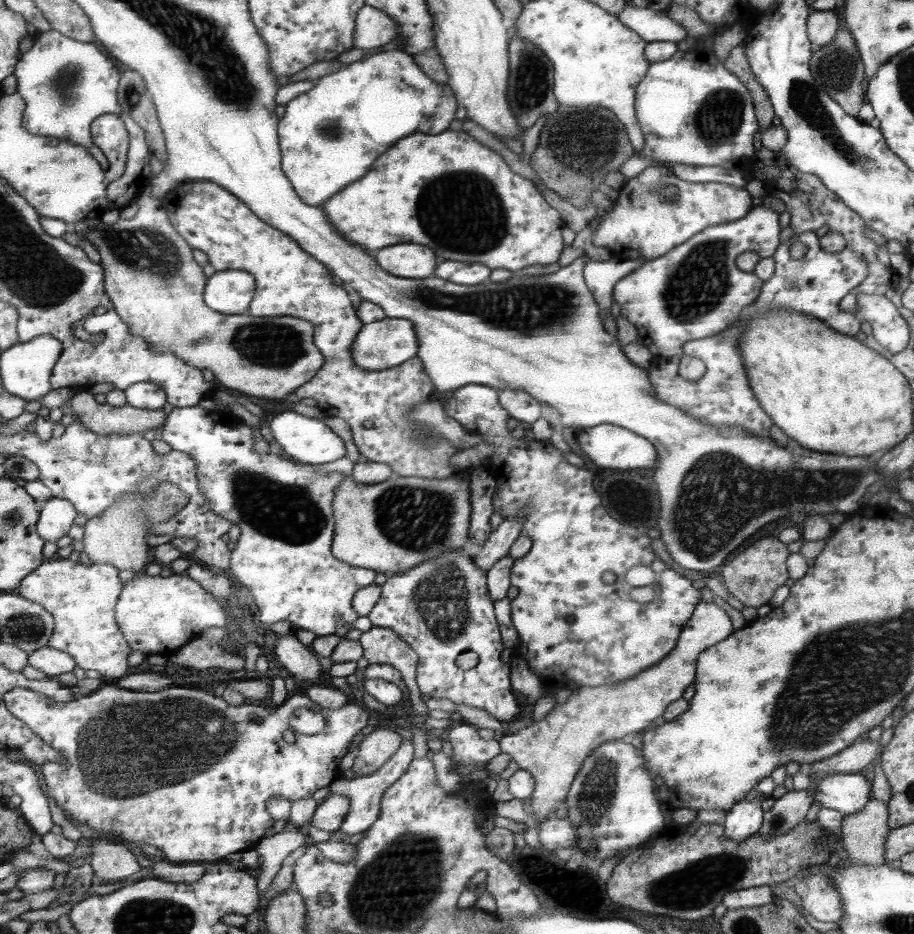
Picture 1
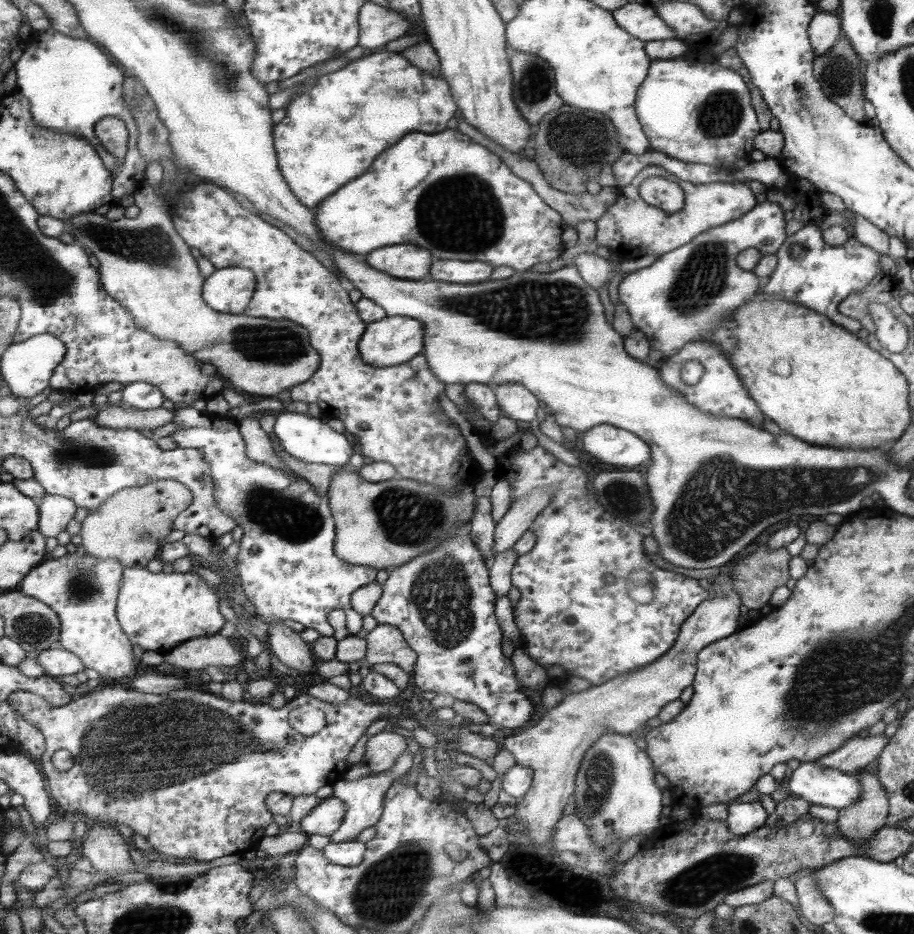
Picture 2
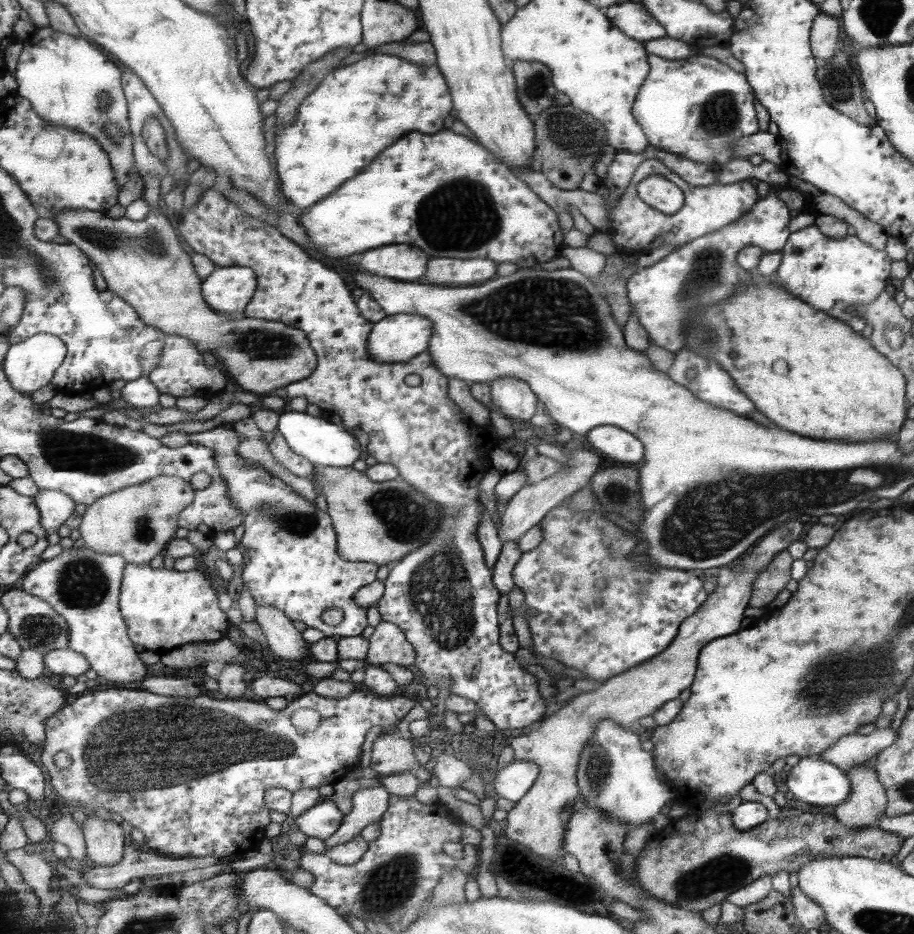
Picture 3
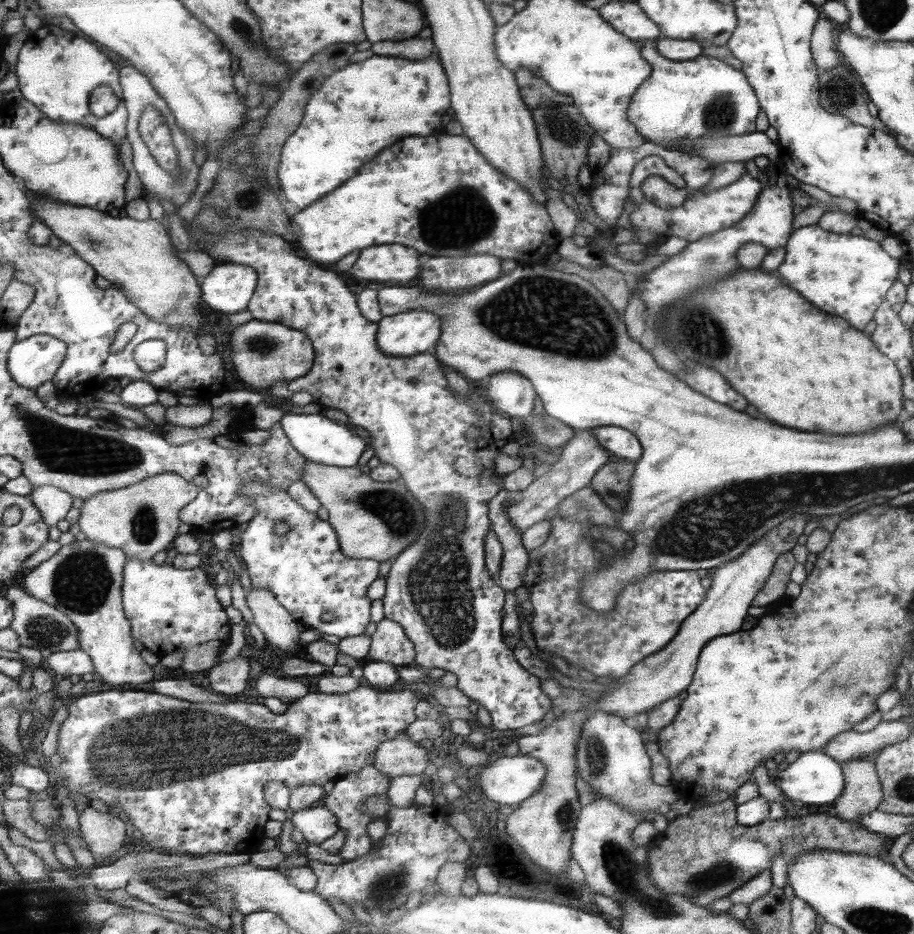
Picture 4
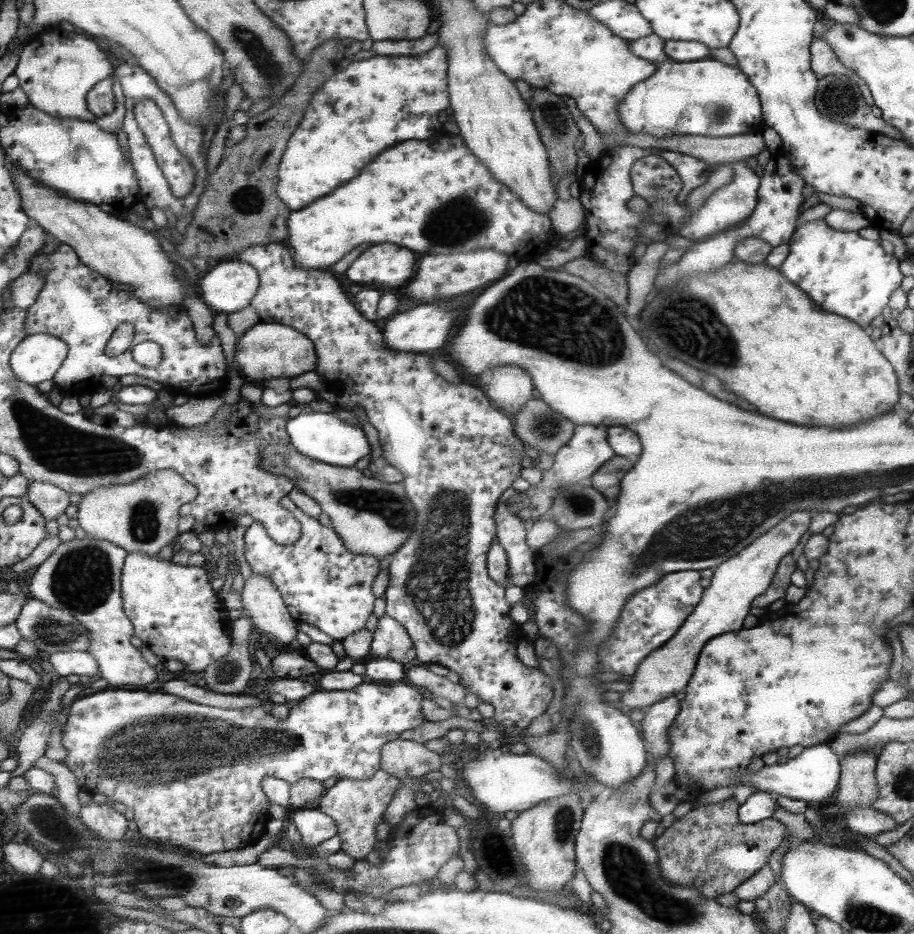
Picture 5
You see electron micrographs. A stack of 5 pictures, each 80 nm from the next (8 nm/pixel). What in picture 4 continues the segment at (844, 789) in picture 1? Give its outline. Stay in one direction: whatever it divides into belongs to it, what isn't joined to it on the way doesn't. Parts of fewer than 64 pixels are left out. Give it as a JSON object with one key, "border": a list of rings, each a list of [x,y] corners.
{"border":[[[822,748],[800,753],[800,755],[789,765],[782,765],[774,774],[775,777],[769,779],[771,790],[780,790],[784,797],[791,801],[799,801],[803,805],[823,804],[833,805],[844,790],[844,776],[840,767],[830,756],[827,756]]]}

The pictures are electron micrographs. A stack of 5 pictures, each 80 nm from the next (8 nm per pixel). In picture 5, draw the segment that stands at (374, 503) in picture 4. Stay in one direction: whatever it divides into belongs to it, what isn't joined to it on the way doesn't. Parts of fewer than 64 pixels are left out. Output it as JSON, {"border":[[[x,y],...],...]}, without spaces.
{"border":[[[291,443],[267,445],[259,453],[259,468],[273,476],[287,477],[294,488],[305,496],[313,498],[320,509],[327,514],[329,524],[347,549],[353,553],[368,554],[382,559],[393,554],[409,538],[417,516],[414,505],[406,496],[402,481],[386,483],[372,477],[365,477],[354,467],[339,468],[334,465],[313,461],[297,453]]]}

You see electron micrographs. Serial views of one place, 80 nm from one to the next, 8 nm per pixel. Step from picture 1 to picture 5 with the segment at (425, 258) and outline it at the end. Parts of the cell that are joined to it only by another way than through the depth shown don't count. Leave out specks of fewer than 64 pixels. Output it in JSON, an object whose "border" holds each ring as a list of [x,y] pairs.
{"border":[[[377,244],[367,248],[347,270],[345,276],[351,282],[377,289],[407,285],[412,278],[415,255],[396,244]]]}

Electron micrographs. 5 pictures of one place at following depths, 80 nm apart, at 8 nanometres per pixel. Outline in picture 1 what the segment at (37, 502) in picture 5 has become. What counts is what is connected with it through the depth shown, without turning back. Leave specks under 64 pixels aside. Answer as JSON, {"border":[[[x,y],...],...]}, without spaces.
{"border":[[[53,498],[46,502],[41,510],[38,522],[39,534],[47,542],[59,542],[74,527],[75,518],[79,516],[75,505],[69,500]]]}

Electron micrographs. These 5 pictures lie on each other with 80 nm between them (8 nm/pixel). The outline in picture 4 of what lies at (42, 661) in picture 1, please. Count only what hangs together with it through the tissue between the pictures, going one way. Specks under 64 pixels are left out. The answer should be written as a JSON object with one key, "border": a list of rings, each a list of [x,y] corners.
{"border":[[[80,648],[54,652],[47,658],[46,662],[59,679],[69,676],[81,677],[89,672],[96,672],[94,660]]]}

